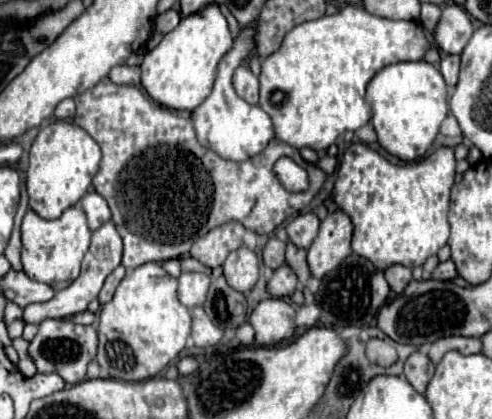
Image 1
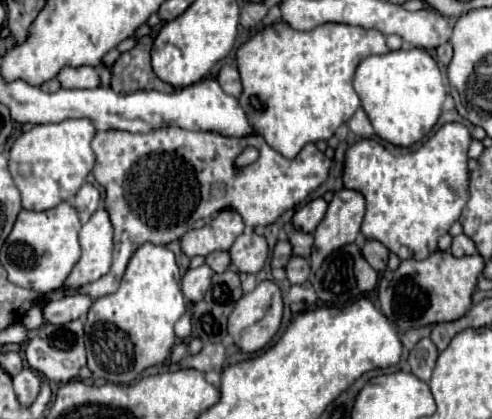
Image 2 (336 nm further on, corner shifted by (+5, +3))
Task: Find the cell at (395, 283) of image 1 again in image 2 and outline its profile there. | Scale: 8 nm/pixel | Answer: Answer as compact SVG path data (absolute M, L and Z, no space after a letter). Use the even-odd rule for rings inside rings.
M366 241L362 253L364 253L364 259L372 265L372 269L376 269L378 273L386 271L386 267L388 267L388 255L390 253L388 253L388 249L382 243L378 243L378 241Z

